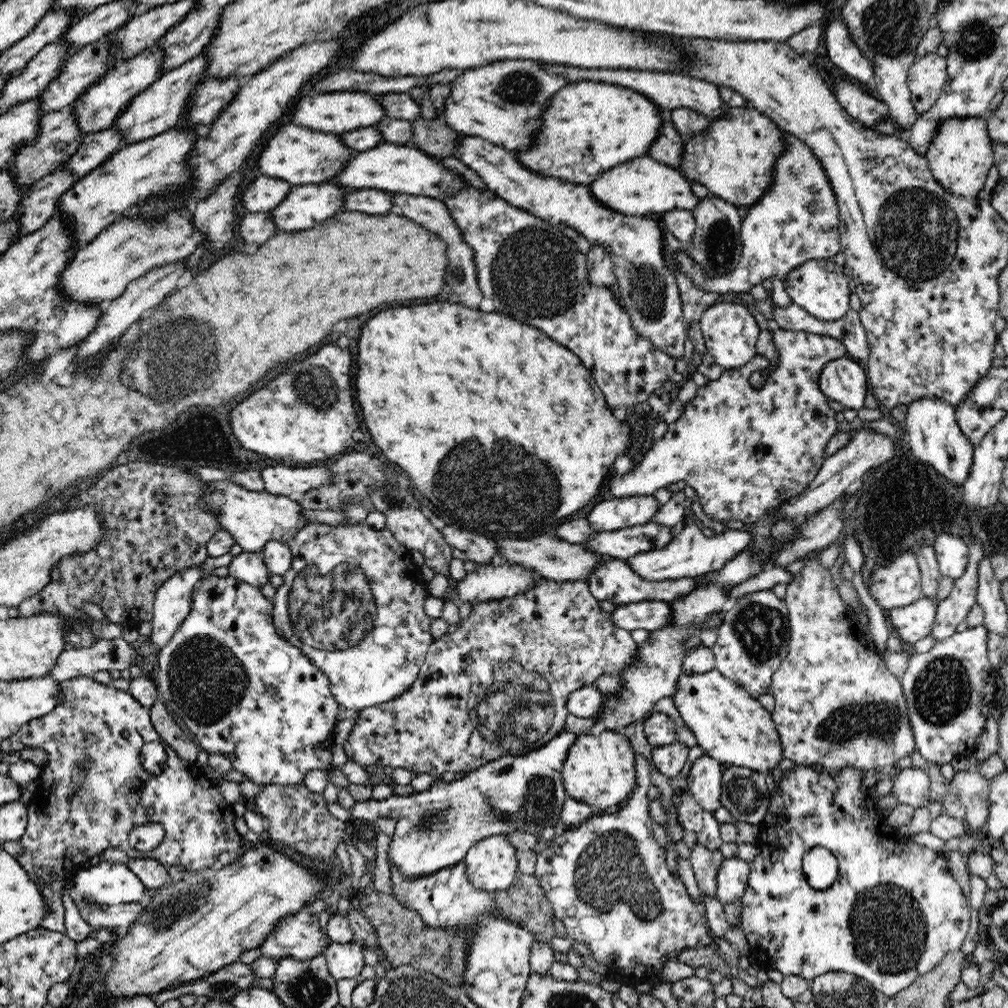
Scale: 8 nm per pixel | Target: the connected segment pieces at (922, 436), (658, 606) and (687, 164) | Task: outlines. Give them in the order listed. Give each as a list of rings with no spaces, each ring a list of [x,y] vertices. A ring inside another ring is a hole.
[[[920,398],[908,404],[903,419],[906,422],[911,453],[918,460],[931,464],[938,475],[942,475],[952,484],[963,486],[972,471],[975,448],[960,429],[954,407],[940,398]]]
[[[666,601],[632,602],[632,604],[620,604],[616,610],[612,610],[612,623],[618,627],[631,630],[660,630],[670,624],[674,616],[674,609]]]
[[[752,106],[730,107],[724,116],[712,119],[704,132],[684,138],[682,164],[677,168],[688,181],[706,186],[711,196],[750,208],[767,194],[776,160],[784,150],[784,133],[770,117]]]

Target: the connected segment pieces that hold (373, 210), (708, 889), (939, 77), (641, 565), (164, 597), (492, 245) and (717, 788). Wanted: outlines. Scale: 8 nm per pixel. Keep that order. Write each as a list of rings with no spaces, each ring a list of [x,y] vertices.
[[[354,189],[348,194],[346,210],[358,210],[366,214],[388,214],[394,208],[394,196],[387,191],[376,189]]]
[[[695,844],[691,848],[690,862],[698,883],[701,896],[716,899],[716,874],[724,855],[718,850],[708,850],[702,844]]]
[[[928,53],[915,59],[908,72],[908,88],[916,114],[928,112],[937,101],[948,76],[946,57]]]
[[[688,516],[684,517],[684,530],[679,532],[672,541],[662,549],[635,553],[625,559],[628,567],[636,575],[648,581],[679,579],[682,577],[700,577],[708,572],[722,570],[728,560],[744,552],[752,544],[752,534],[746,529],[732,530],[717,528],[712,537],[705,536],[702,529],[692,522]]]
[[[188,567],[171,576],[156,590],[150,636],[150,640],[156,648],[161,650],[162,647],[166,646],[173,634],[180,628],[180,624],[188,616],[190,606],[192,606],[192,592],[198,588],[198,584],[202,584],[206,575],[208,574],[204,574],[204,569],[200,569],[200,567]]]
[[[468,184],[464,190],[444,201],[454,221],[461,229],[464,241],[474,248],[477,264],[478,287],[486,306],[521,323],[539,328],[557,344],[568,348],[580,357],[582,364],[590,369],[596,384],[606,397],[608,407],[633,405],[646,402],[653,390],[676,371],[676,359],[654,347],[635,331],[630,315],[621,307],[616,291],[611,286],[594,286],[588,280],[587,255],[564,236],[559,226],[547,224],[527,211],[512,207],[494,195],[488,188],[478,189]]]
[[[704,755],[693,762],[687,776],[686,790],[706,811],[714,813],[722,806],[722,766],[714,758]]]

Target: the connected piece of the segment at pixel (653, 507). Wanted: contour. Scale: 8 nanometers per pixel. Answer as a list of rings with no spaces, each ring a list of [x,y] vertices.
[[[654,495],[612,497],[596,503],[584,518],[596,532],[608,532],[648,524],[660,507]]]

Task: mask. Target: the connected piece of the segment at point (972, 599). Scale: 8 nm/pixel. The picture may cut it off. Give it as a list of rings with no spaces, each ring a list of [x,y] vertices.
[[[972,541],[968,545],[968,560],[964,574],[954,579],[954,586],[947,599],[939,601],[932,626],[932,635],[936,642],[952,636],[958,624],[964,621],[970,608],[976,604],[978,590],[978,564],[987,556],[982,541]]]

